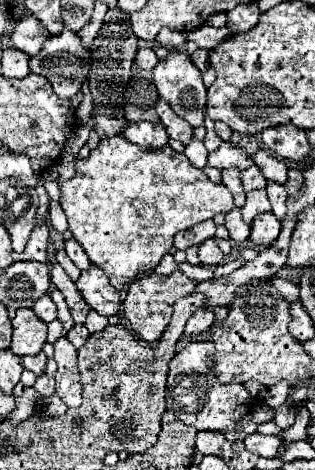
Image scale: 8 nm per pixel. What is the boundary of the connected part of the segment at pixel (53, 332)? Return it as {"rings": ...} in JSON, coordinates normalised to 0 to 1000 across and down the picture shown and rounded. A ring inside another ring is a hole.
{"rings":[[[190,681],[159,685],[159,689],[152,689],[152,728],[171,732],[171,728],[178,728],[184,719],[197,719],[197,715],[210,715],[210,706],[203,706],[203,698],[197,698],[197,685],[190,685]]]}

